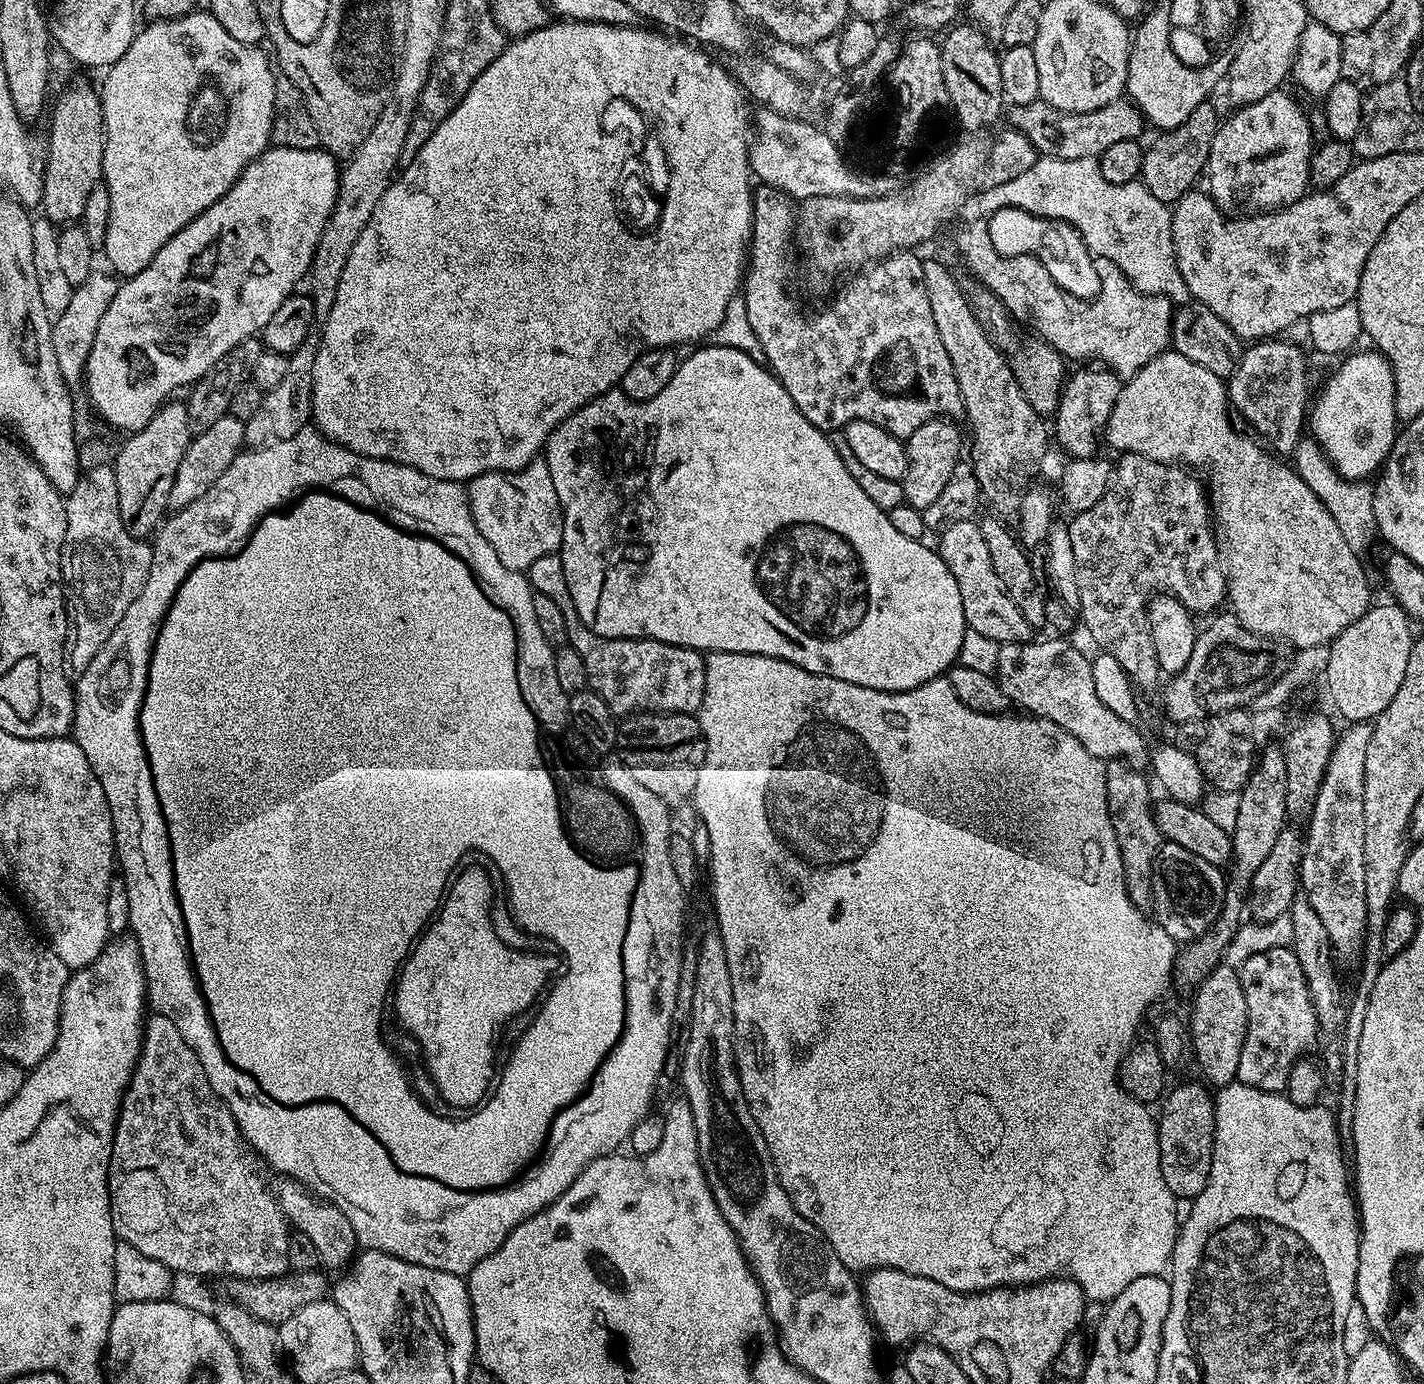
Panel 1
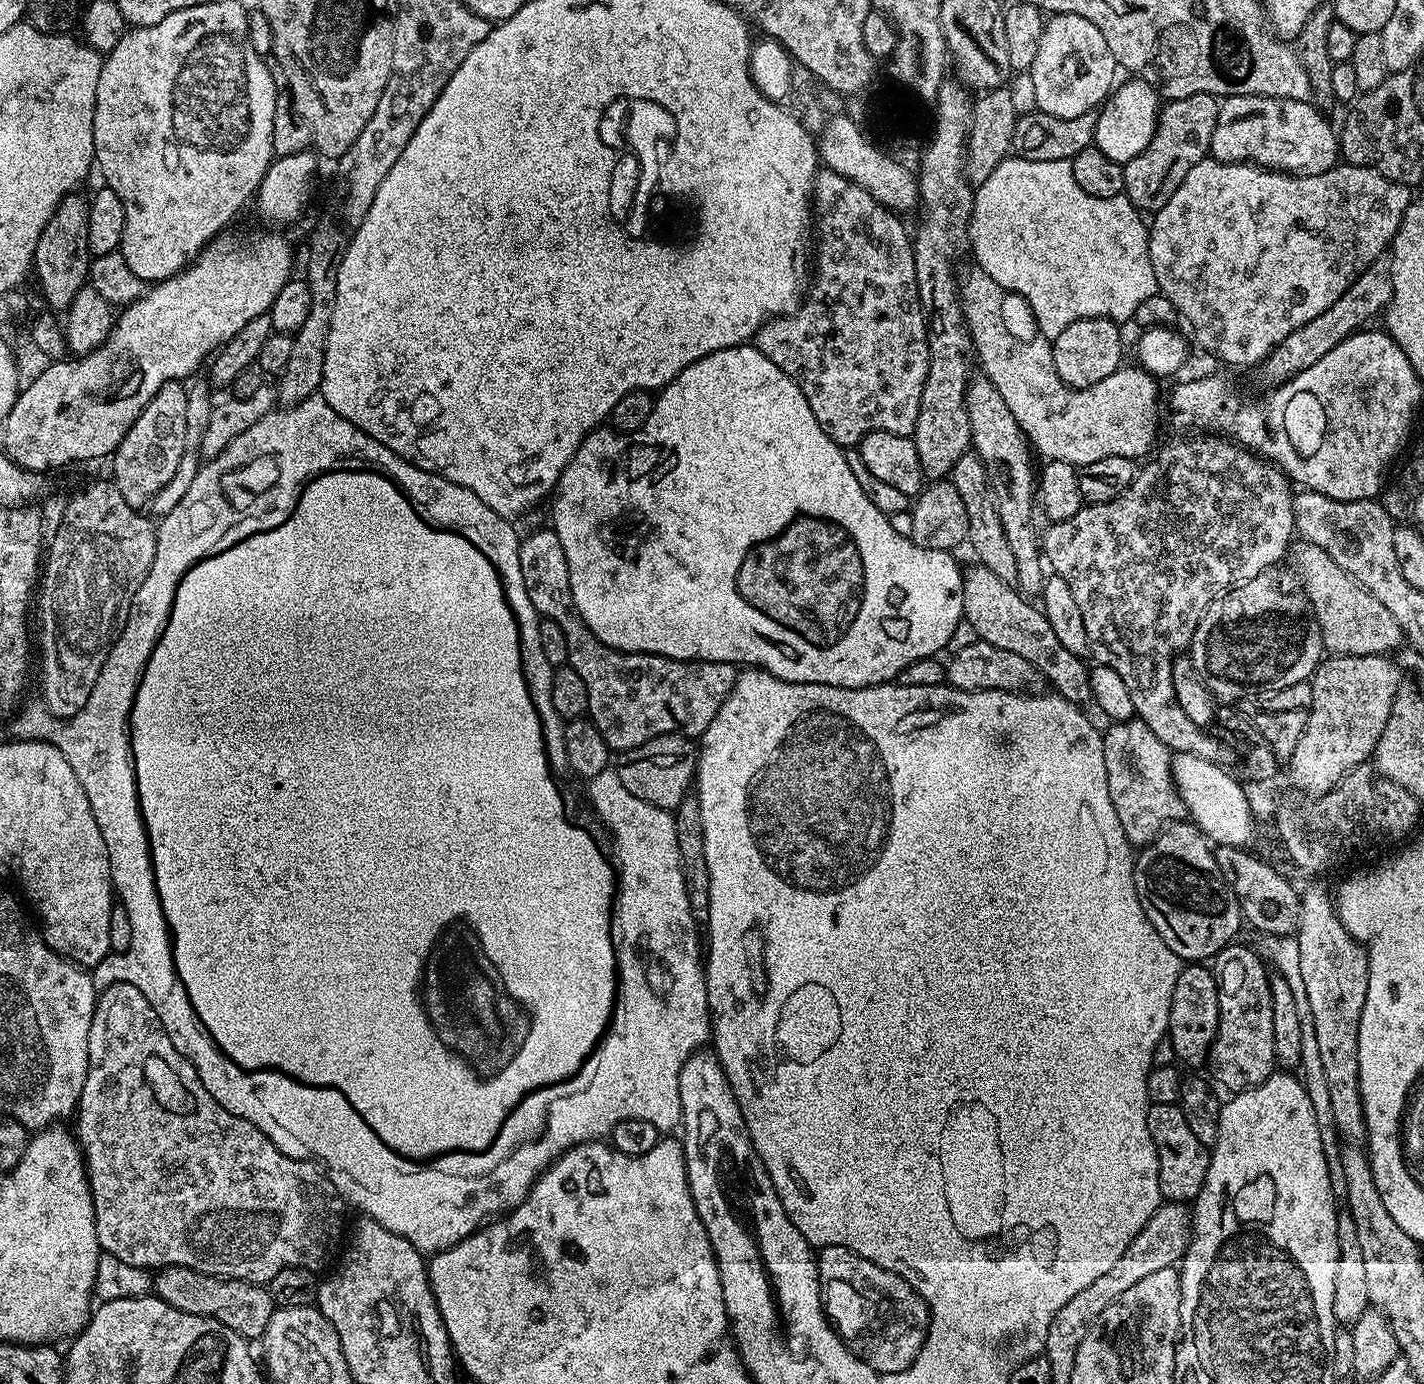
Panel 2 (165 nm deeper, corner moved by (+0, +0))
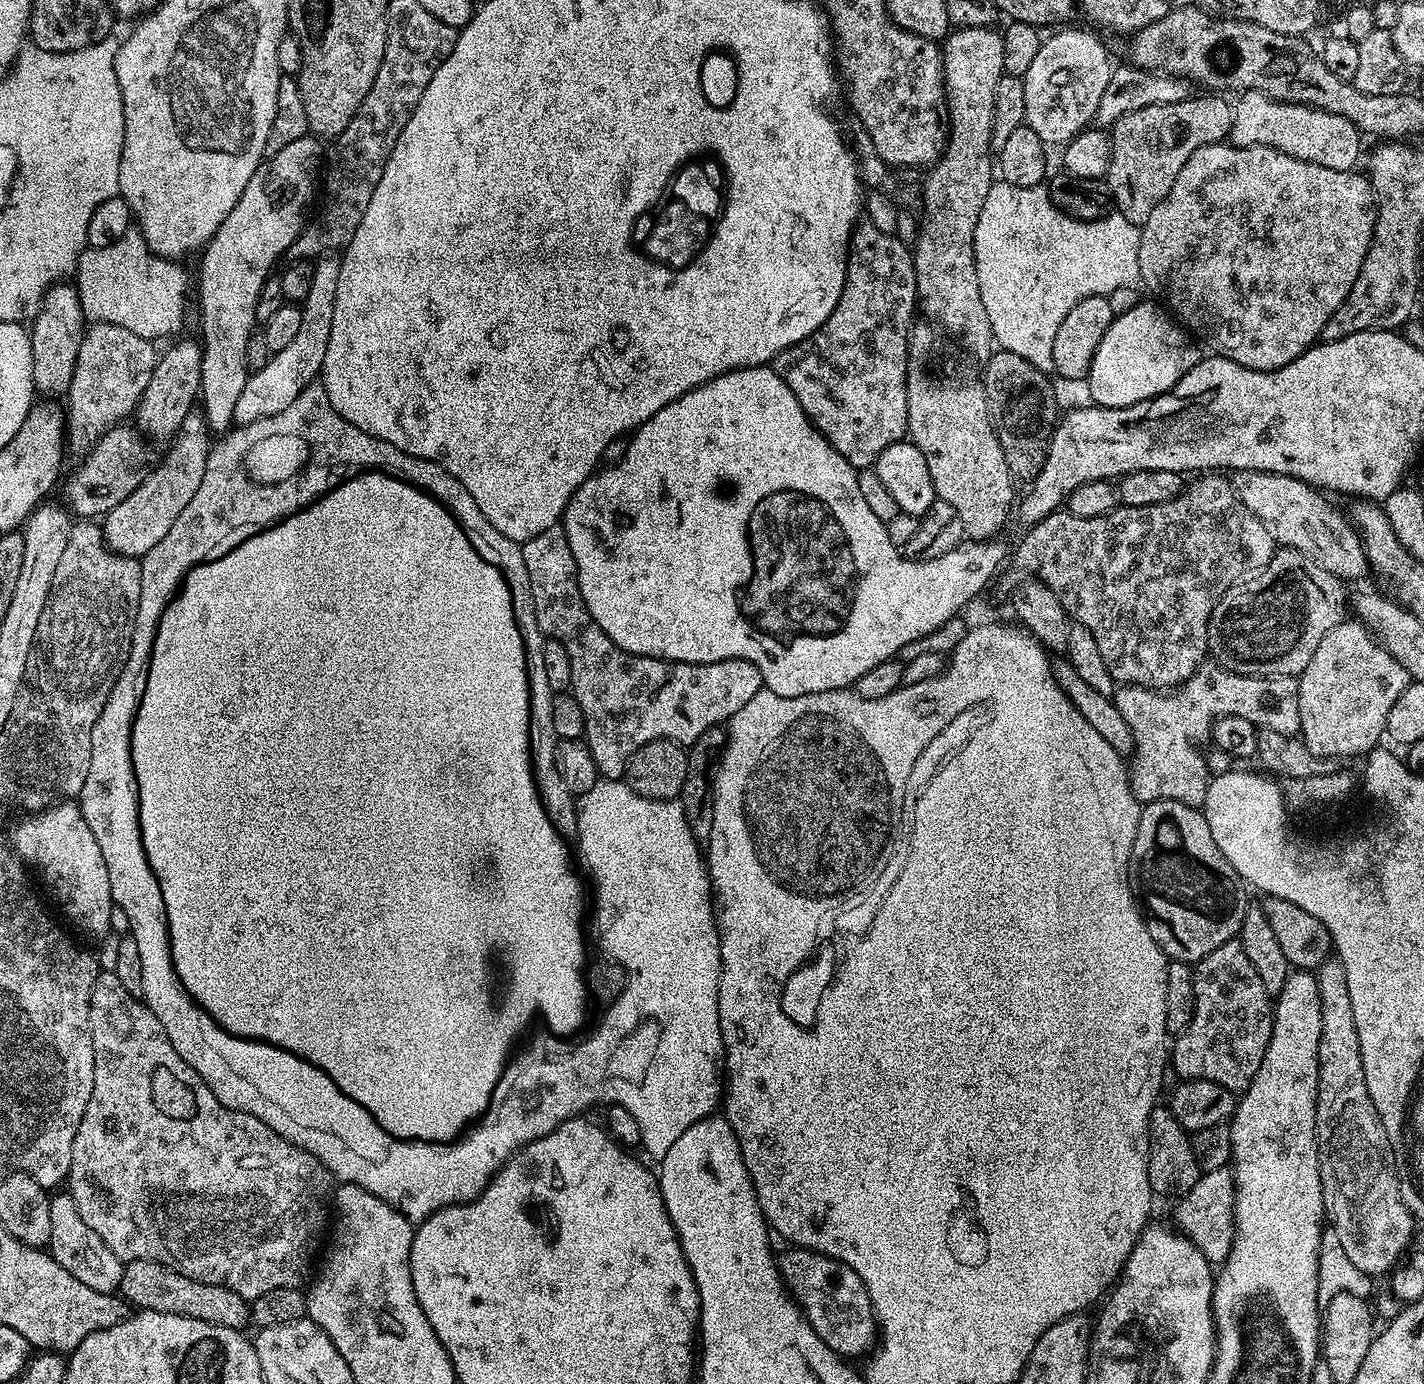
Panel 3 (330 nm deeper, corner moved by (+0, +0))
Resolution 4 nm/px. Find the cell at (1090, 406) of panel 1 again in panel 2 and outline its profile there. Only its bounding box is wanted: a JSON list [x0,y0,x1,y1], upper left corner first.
[1052,316,1124,388]

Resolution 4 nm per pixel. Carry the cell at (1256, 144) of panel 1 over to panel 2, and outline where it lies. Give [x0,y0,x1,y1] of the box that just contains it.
[1210,96,1341,176]

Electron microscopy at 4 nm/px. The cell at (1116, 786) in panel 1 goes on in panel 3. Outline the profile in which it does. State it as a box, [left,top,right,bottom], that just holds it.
[1114,662,1300,809]

